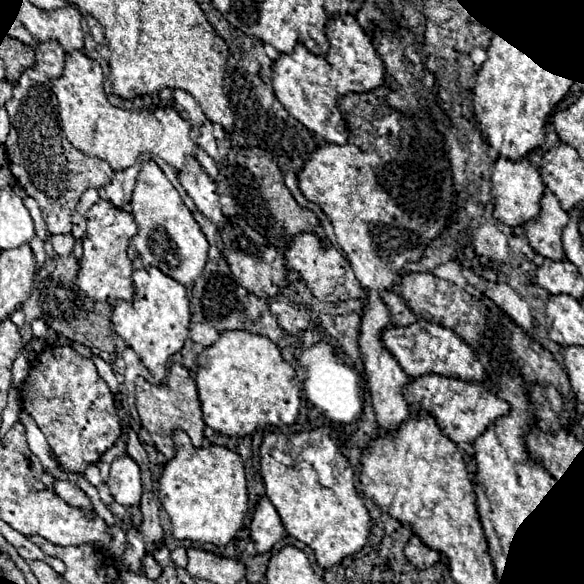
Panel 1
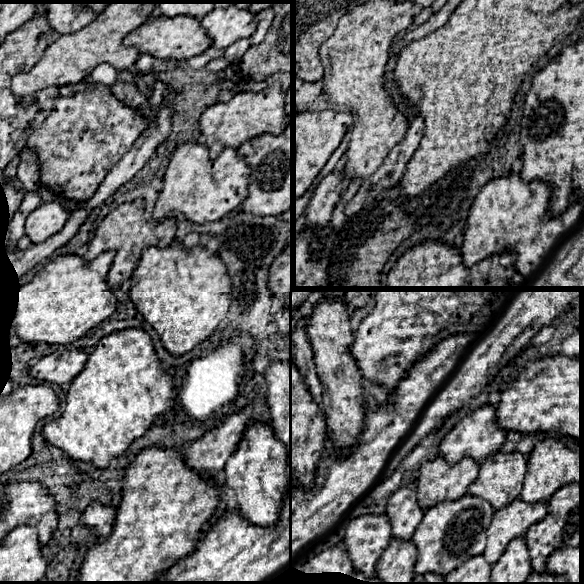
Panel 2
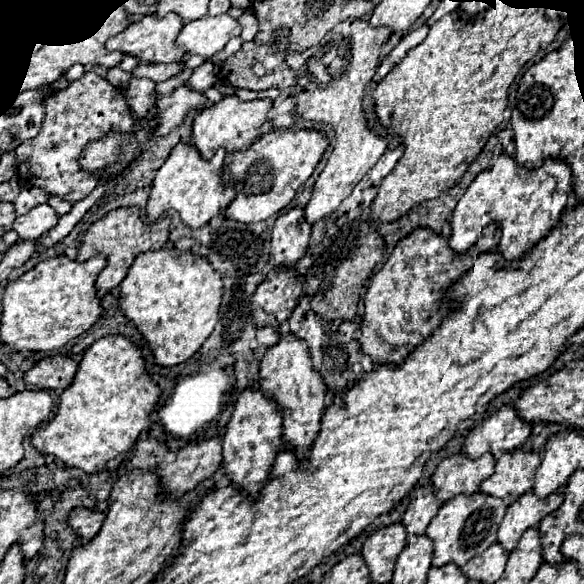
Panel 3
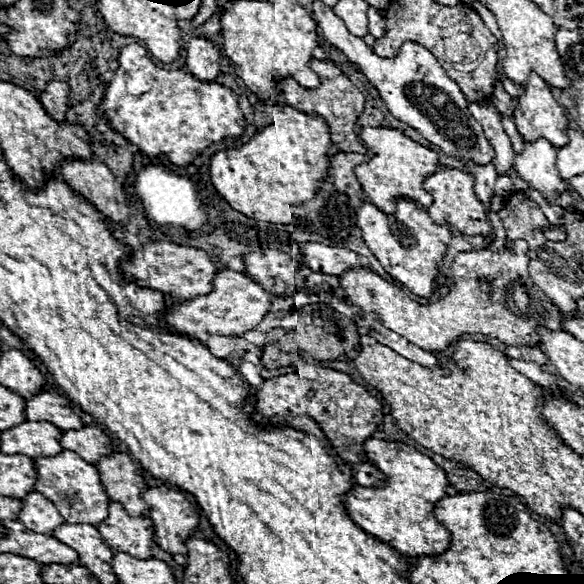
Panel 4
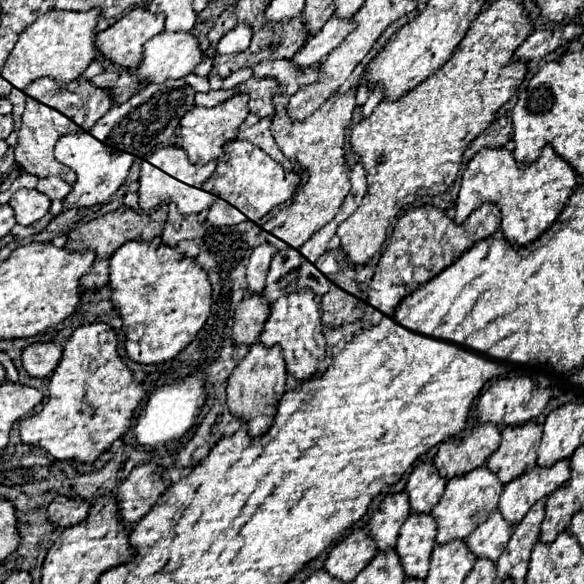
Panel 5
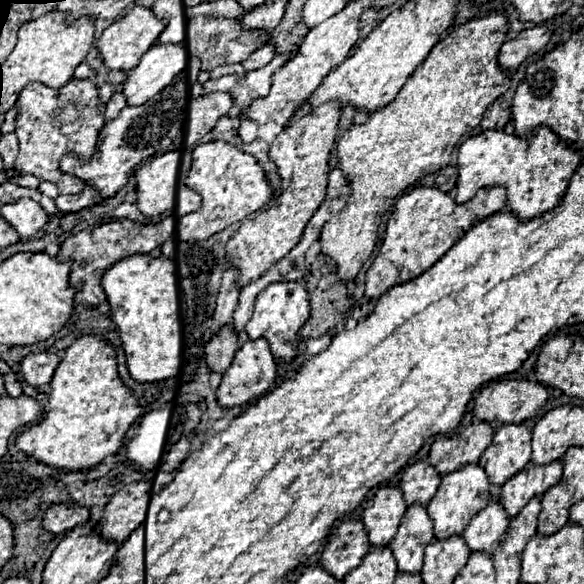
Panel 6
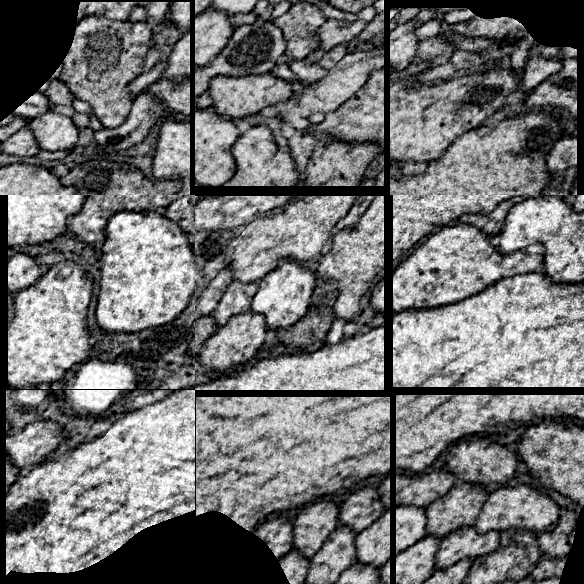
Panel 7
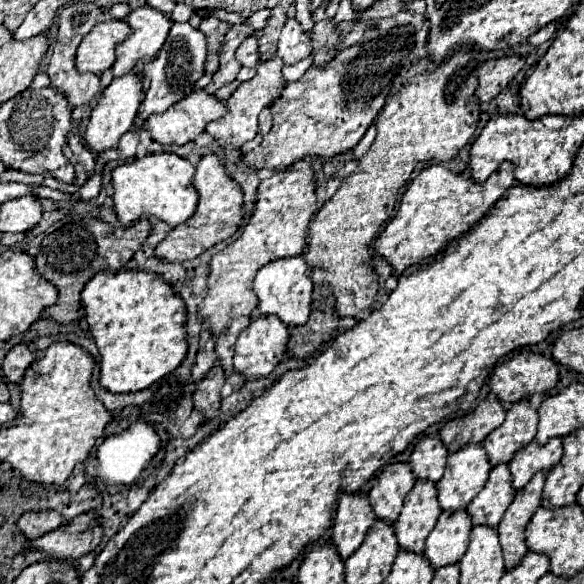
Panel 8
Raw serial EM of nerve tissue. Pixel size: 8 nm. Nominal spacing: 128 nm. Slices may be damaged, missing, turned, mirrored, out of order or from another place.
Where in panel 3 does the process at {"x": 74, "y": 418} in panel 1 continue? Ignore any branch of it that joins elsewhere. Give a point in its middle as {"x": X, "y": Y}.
{"x": 83, "y": 111}

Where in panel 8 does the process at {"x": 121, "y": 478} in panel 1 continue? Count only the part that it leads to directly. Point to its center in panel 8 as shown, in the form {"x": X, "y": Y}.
{"x": 21, "y": 215}

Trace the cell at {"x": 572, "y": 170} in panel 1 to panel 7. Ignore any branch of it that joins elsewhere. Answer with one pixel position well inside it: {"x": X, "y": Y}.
{"x": 462, "y": 506}

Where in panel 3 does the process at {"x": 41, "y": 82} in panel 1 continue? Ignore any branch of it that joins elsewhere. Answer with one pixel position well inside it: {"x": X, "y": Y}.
{"x": 292, "y": 18}

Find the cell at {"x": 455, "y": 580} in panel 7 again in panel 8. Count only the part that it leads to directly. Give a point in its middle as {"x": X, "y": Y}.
{"x": 511, "y": 532}

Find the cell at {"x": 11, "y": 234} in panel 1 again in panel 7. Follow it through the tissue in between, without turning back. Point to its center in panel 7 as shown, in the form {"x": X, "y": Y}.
{"x": 202, "y": 39}

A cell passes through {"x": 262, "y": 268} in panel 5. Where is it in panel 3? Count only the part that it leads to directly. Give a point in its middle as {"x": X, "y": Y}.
{"x": 290, "y": 238}

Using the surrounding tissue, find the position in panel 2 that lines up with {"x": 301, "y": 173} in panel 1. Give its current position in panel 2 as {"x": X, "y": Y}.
{"x": 417, "y": 255}

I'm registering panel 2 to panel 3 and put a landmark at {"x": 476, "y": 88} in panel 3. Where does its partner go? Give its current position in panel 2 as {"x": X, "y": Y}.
{"x": 484, "y": 79}

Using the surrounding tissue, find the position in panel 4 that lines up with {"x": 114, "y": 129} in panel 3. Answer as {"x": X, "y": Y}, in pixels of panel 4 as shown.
{"x": 450, "y": 96}

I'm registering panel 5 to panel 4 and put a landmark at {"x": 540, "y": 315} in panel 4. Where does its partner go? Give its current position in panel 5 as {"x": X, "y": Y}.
{"x": 339, "y": 53}

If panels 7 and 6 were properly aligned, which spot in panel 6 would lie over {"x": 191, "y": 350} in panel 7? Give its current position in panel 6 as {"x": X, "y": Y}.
{"x": 198, "y": 390}

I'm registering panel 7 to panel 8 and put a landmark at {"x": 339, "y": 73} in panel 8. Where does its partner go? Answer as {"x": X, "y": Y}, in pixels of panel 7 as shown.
{"x": 409, "y": 105}

